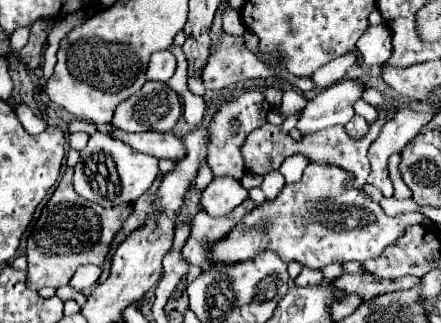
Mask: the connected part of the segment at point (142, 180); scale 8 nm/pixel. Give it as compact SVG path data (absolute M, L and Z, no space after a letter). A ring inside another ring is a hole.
M97 132L89 138L89 144L81 150L81 160L75 164L73 186L75 192L87 200L101 204L103 208L119 206L121 202L133 204L157 178L157 158L137 152L131 146L113 140L111 136Z

